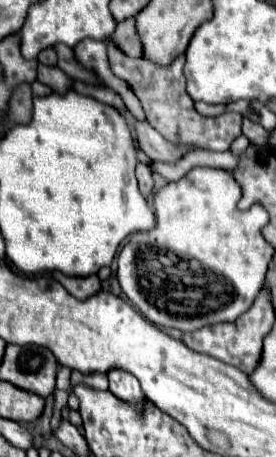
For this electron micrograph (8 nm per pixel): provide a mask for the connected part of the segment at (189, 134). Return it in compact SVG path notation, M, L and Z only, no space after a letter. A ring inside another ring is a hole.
M111 37L105 39L111 71L129 83L133 93L139 97L143 111L147 115L147 121L153 129L157 129L167 141L171 143L195 143L201 149L209 151L227 151L231 143L241 135L241 115L239 113L225 113L219 117L203 117L197 113L193 99L185 91L185 75L183 75L183 61L185 55L175 57L173 65L153 65L151 61L145 61L145 57L133 59L125 57L117 45L113 45Z

